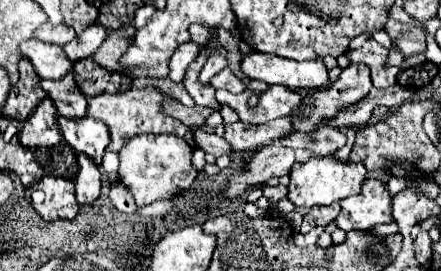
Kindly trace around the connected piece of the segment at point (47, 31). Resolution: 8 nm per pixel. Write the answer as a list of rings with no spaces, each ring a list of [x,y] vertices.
[[[43,23],[37,31],[35,31],[35,37],[39,41],[45,41],[45,43],[55,43],[55,45],[65,45],[67,41],[71,41],[75,37],[75,31],[67,25],[53,25],[53,23]]]

